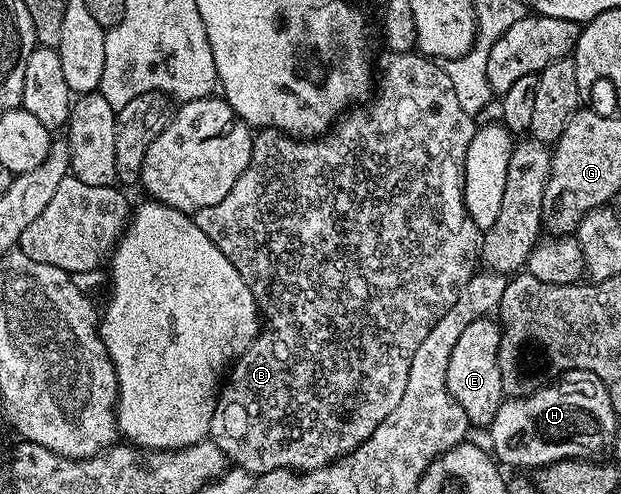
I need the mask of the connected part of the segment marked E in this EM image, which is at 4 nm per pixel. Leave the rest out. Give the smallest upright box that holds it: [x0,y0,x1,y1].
[447,316,505,427]

